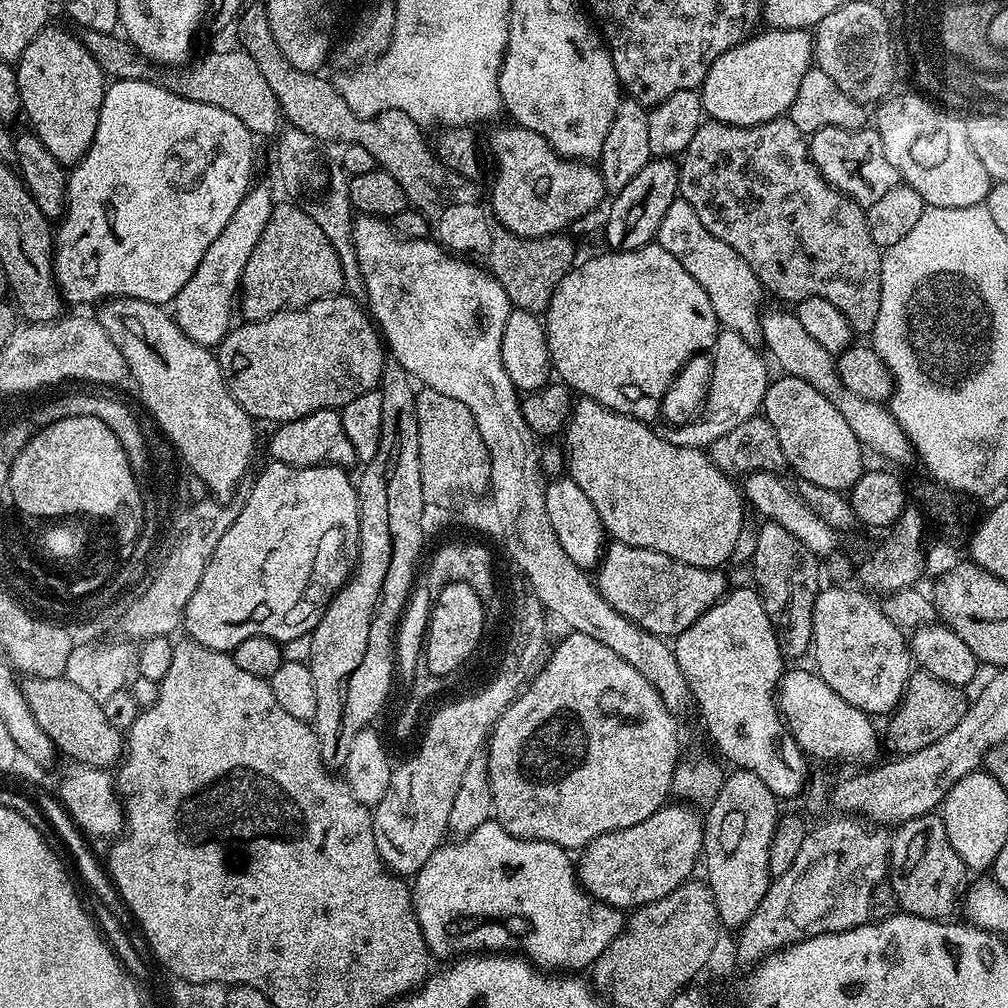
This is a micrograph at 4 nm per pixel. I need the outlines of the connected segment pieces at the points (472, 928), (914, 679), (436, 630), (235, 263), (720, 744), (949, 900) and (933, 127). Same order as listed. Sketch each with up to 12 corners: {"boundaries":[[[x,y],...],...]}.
{"boundaries":[[[490,819],[411,881],[433,957],[591,969],[625,913]],[[913,671],[887,717],[909,756],[962,722],[964,688]],[[466,584],[434,598],[423,654],[451,677],[484,636],[485,601]],[[253,183],[210,242],[170,315],[215,349],[230,330],[240,279],[273,207]],[[755,587],[675,637],[704,728],[778,798],[810,760],[780,715],[786,671]],[[936,814],[890,836],[888,870],[907,915],[957,911],[966,867]],[[907,92],[875,112],[890,166],[927,207],[983,204],[994,181],[964,120]]]}

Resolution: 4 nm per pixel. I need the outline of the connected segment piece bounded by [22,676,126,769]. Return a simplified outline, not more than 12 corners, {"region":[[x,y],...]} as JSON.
{"region":[[64,676],[25,679],[34,722],[69,761],[111,769],[125,737]]}

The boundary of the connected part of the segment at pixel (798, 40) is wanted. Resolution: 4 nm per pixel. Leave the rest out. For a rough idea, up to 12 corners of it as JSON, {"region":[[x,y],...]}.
{"region":[[757,31],[714,58],[705,117],[745,128],[791,108],[813,33]]}

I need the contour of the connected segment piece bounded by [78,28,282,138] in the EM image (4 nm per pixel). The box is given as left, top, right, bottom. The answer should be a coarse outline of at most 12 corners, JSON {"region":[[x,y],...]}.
{"region":[[78,32],[105,77],[148,80],[275,137],[282,113],[249,52],[177,70],[123,35]]}

